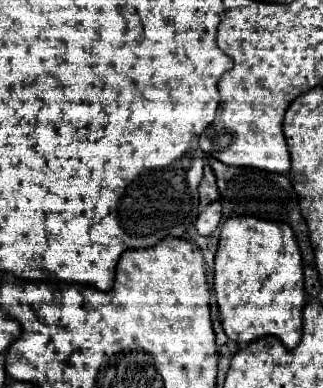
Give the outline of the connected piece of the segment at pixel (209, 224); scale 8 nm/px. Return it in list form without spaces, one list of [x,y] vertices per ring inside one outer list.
[[[212,203],[198,215],[196,231],[200,235],[212,235],[216,231],[216,227],[220,225],[220,219],[222,219],[222,207],[220,207],[220,203]]]

